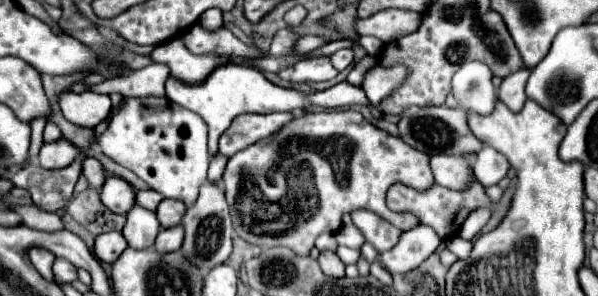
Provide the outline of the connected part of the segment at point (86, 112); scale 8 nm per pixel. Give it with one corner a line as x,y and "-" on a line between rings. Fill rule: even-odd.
61,92
59,107
71,124
81,128
95,128
97,124
107,120
111,112
111,98
107,94
95,92

